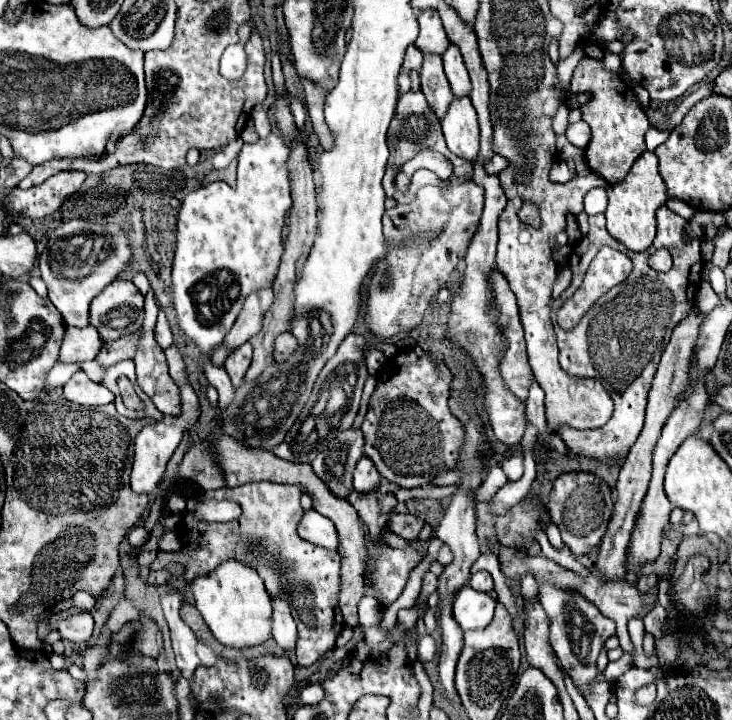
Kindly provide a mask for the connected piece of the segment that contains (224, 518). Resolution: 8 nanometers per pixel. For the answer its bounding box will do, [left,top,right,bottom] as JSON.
[195,500,241,522]

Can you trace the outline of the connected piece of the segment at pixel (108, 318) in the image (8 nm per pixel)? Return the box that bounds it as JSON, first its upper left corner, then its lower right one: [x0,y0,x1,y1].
[89,280,143,342]

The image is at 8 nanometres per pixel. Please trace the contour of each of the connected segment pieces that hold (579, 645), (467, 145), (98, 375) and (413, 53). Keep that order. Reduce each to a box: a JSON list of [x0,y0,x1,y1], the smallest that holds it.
[[539,584,615,696],[441,98,479,164],[81,360,105,382],[403,46,423,70]]

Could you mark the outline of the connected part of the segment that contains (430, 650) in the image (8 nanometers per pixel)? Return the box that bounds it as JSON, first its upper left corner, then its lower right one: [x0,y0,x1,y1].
[419,636,435,660]

